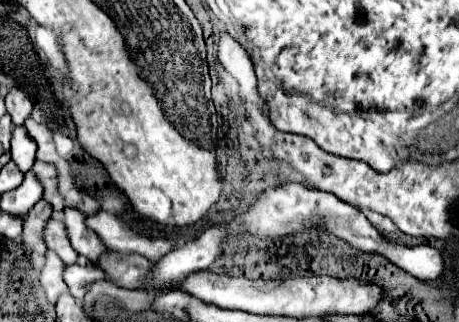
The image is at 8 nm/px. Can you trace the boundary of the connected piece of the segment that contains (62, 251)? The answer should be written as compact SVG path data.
M57 219L49 221L49 225L45 227L45 243L49 245L49 249L53 249L65 261L65 265L73 265L79 257L77 251L69 243L63 221L57 221Z

